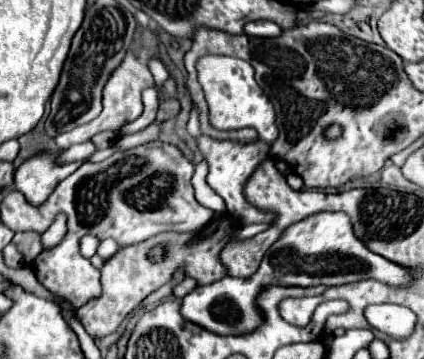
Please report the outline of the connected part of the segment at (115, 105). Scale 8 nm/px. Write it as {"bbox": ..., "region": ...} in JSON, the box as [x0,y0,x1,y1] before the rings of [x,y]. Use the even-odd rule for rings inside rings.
{"bbox":[55,52,157,150],"region":[[[129,52],[125,56],[125,60],[121,62],[121,66],[117,66],[117,70],[111,74],[111,78],[107,80],[105,84],[105,90],[103,90],[103,112],[89,124],[83,124],[71,132],[65,132],[65,134],[59,134],[55,138],[57,146],[61,150],[67,150],[69,146],[73,144],[81,144],[81,142],[87,142],[93,134],[97,132],[103,132],[103,130],[117,130],[121,128],[123,124],[127,122],[133,122],[141,116],[143,112],[142,91],[146,88],[155,88],[157,84],[153,82],[153,74],[149,70],[149,66],[145,62],[141,62],[133,52]]]}

